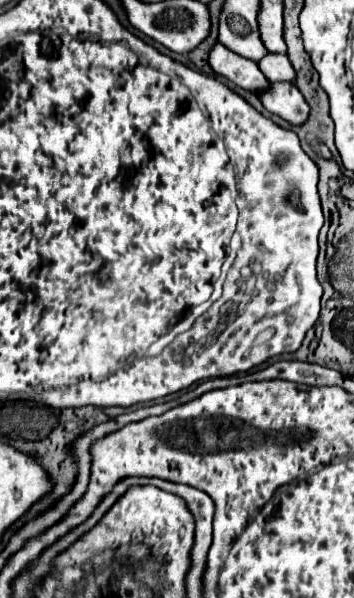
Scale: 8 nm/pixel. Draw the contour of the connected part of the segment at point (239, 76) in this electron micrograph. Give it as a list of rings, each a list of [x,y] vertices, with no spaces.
[[[215,42],[211,46],[207,62],[217,74],[225,76],[227,80],[235,82],[237,86],[241,86],[249,92],[255,92],[269,84],[269,80],[263,76],[263,72],[259,72],[259,68],[253,60],[247,60],[247,58],[231,52],[229,48],[225,48],[219,42]]]

